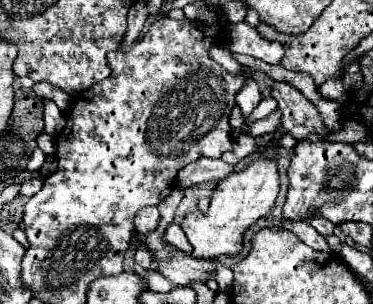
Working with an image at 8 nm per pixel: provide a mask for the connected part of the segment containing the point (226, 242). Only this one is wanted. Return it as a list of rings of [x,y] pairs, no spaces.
[[[258,149],[258,153],[260,157],[250,161],[246,167],[232,171],[216,183],[210,197],[210,209],[206,213],[188,211],[184,215],[180,227],[192,245],[192,257],[218,259],[220,255],[238,255],[242,251],[242,237],[246,229],[260,217],[266,217],[274,207],[276,195],[280,191],[278,161],[268,159],[262,149]]]

